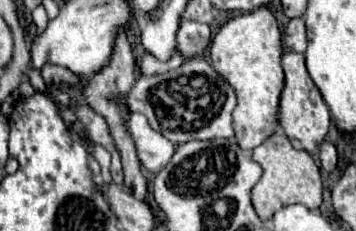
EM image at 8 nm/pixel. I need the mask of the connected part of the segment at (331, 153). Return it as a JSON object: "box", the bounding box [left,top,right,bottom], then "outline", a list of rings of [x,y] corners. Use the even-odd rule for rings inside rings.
{"box":[318,141,338,173],"outline":[[[324,141],[320,145],[320,153],[318,153],[318,159],[320,159],[320,165],[326,173],[334,171],[336,169],[336,163],[338,163],[338,155],[336,155],[336,147],[328,141]]]}

